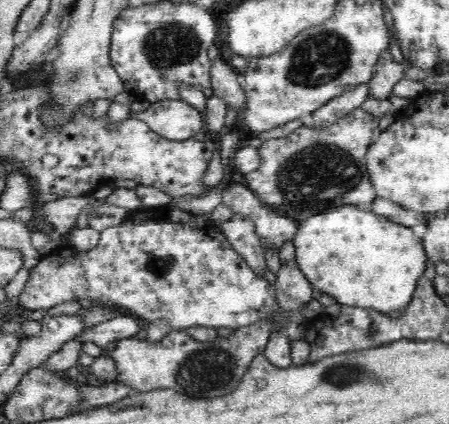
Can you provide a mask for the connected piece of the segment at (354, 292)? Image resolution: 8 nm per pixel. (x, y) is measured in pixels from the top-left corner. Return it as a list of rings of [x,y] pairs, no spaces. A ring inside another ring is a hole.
[[[340,206],[324,214],[316,214],[306,222],[298,222],[298,234],[294,238],[296,264],[300,272],[310,280],[310,284],[324,294],[334,296],[340,306],[358,306],[364,310],[376,310],[380,314],[390,314],[392,310],[406,310],[408,302],[418,290],[418,282],[426,272],[426,246],[424,240],[416,238],[412,228],[394,224],[366,208],[360,206]]]

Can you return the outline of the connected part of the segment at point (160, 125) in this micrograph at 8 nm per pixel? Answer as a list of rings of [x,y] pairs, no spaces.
[[[182,100],[154,102],[144,112],[138,112],[138,114],[132,112],[130,118],[146,122],[152,132],[172,142],[184,142],[188,138],[194,138],[200,130],[202,132],[206,130],[204,114],[196,110],[192,104]]]

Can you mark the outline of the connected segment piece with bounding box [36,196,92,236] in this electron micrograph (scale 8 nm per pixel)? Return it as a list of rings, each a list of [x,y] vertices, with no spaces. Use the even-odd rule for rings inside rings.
[[[60,198],[56,202],[46,202],[46,204],[38,204],[36,214],[44,216],[48,224],[52,224],[60,234],[66,234],[76,226],[76,220],[80,216],[80,212],[92,202],[92,198]]]

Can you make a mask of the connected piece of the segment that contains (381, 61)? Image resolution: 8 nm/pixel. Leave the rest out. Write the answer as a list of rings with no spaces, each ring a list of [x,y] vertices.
[[[390,48],[384,50],[378,58],[374,76],[370,80],[370,98],[388,100],[392,96],[394,84],[398,84],[402,76],[404,76],[404,66],[394,62],[394,58],[390,54]]]

